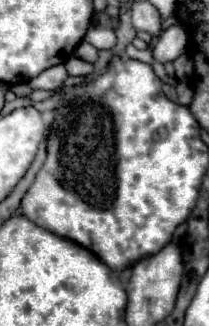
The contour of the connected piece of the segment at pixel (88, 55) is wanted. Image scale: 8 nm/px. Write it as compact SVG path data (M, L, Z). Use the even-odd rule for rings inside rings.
M82 42L82 44L74 50L74 56L80 58L80 60L84 60L84 62L96 62L96 58L98 58L98 50L96 50L92 44Z

